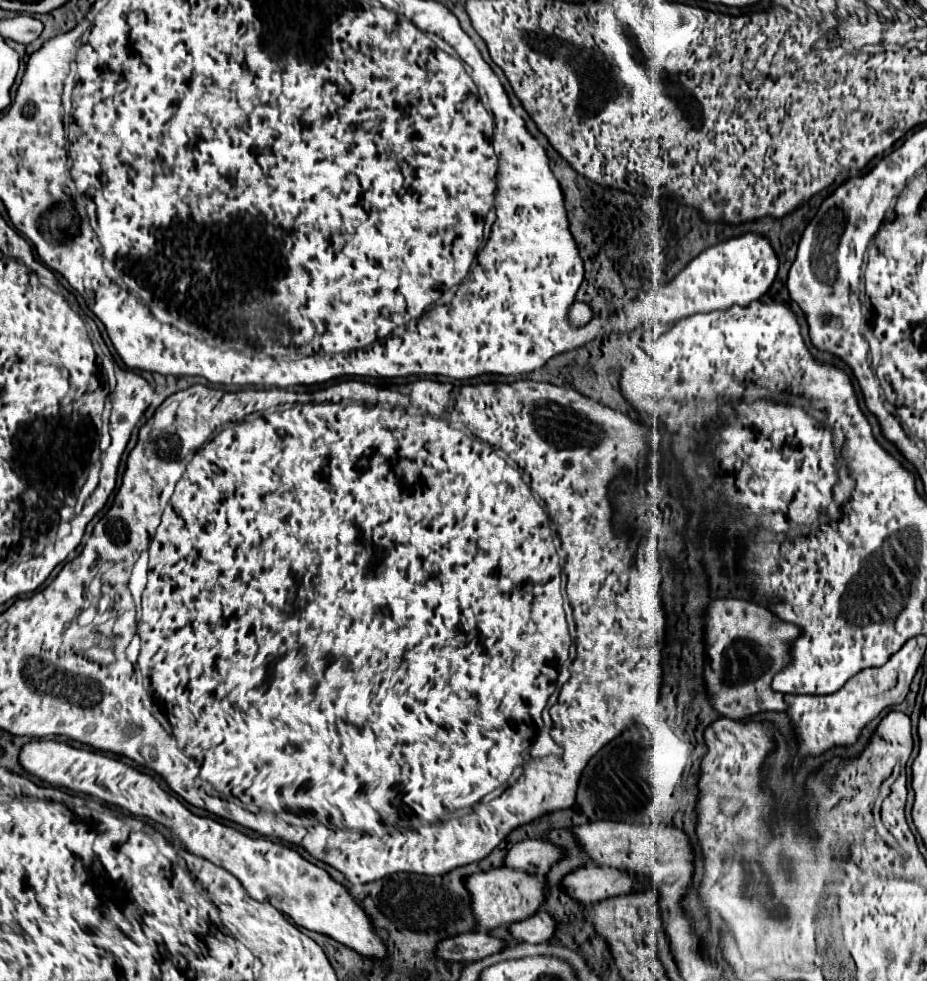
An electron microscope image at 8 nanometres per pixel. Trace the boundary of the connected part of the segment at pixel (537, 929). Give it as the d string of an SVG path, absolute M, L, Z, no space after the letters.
M537 911L535 915L531 915L523 921L511 923L507 927L507 931L513 939L523 941L523 943L545 943L551 939L551 935L555 931L555 921L545 911Z

